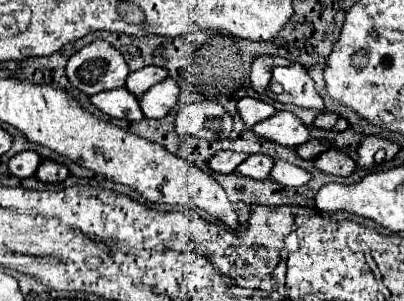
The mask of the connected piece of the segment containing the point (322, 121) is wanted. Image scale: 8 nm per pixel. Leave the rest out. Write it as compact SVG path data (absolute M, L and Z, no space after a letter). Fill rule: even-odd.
M319 112L313 126L319 126L319 128L325 128L325 130L345 130L349 124L343 116L339 116L337 112Z

